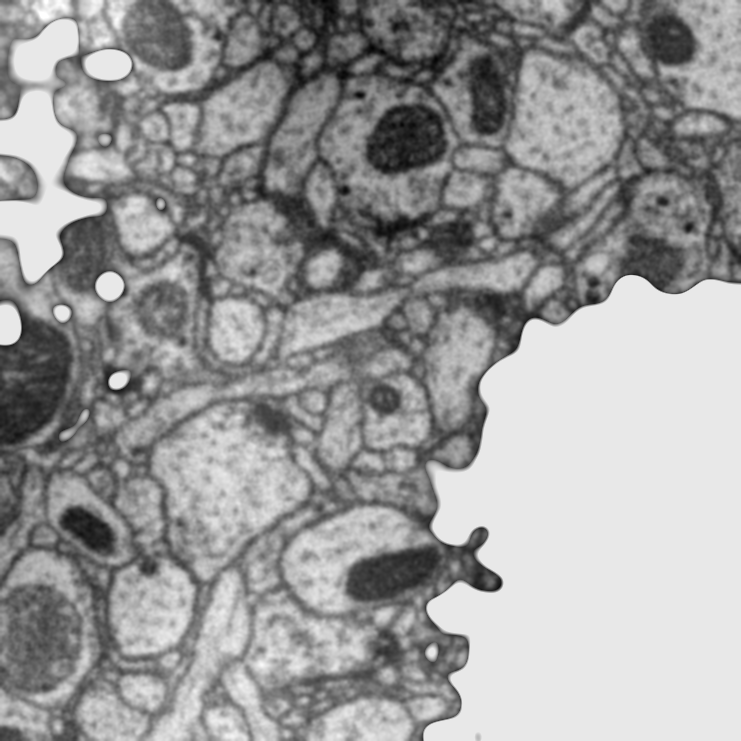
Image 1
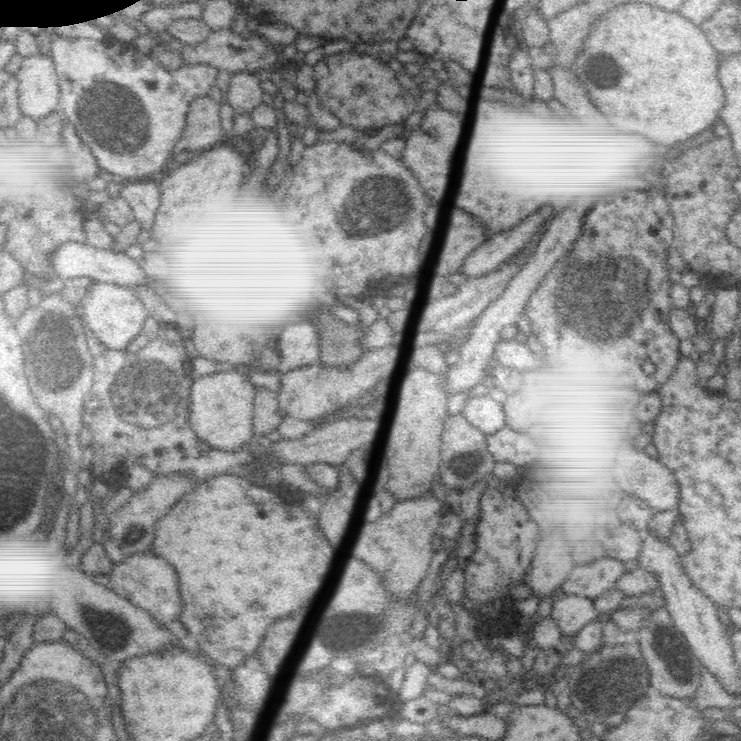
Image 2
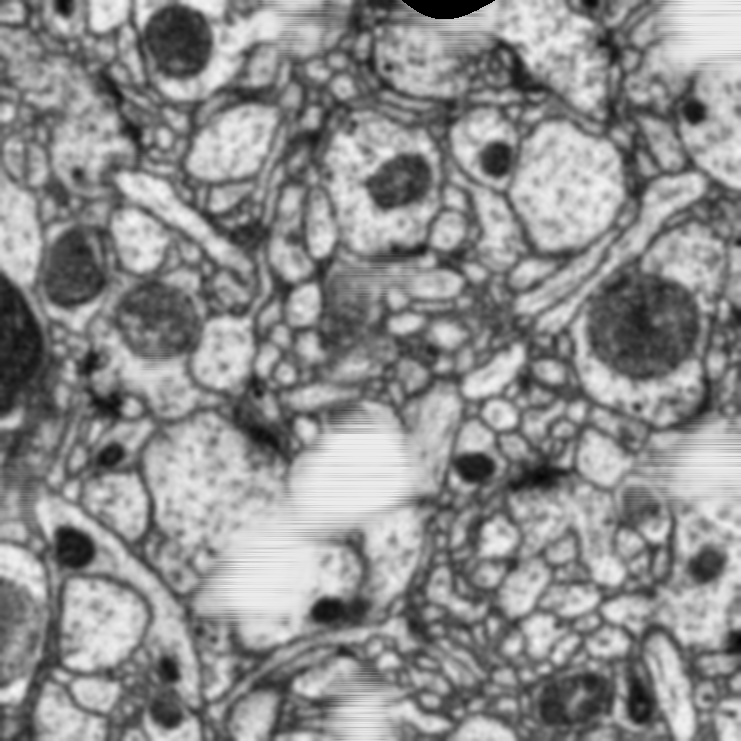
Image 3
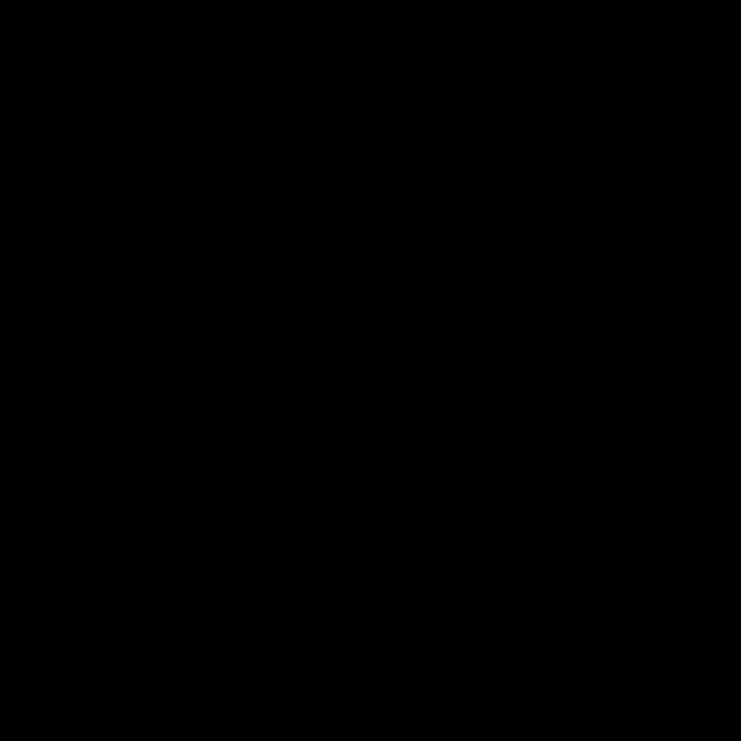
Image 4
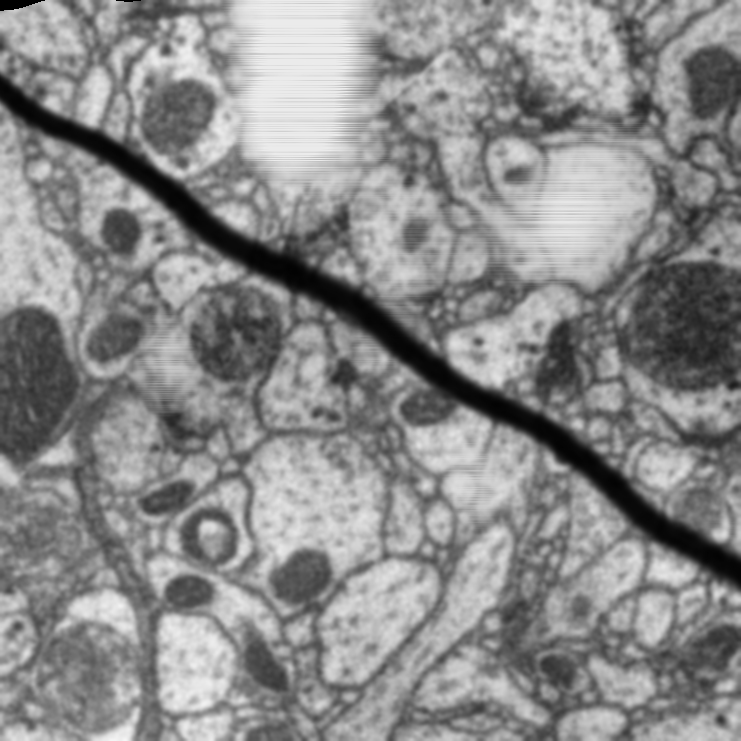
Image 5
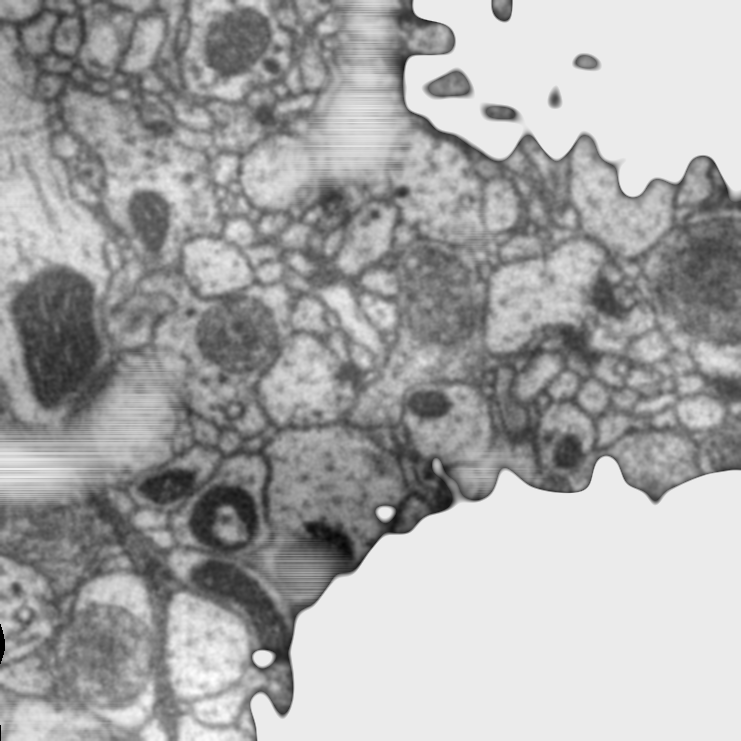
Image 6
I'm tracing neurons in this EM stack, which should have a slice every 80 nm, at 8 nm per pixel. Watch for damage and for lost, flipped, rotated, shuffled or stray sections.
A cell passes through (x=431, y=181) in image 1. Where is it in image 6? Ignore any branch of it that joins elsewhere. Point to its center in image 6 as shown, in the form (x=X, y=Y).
(x=434, y=182)

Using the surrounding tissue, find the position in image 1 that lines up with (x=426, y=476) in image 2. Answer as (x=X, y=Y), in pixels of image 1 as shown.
(x=460, y=432)

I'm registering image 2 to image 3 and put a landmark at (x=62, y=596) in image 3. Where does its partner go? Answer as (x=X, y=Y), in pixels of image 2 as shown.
(x=115, y=685)

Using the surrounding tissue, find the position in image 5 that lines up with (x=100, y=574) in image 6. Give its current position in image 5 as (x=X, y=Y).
(x=87, y=590)

